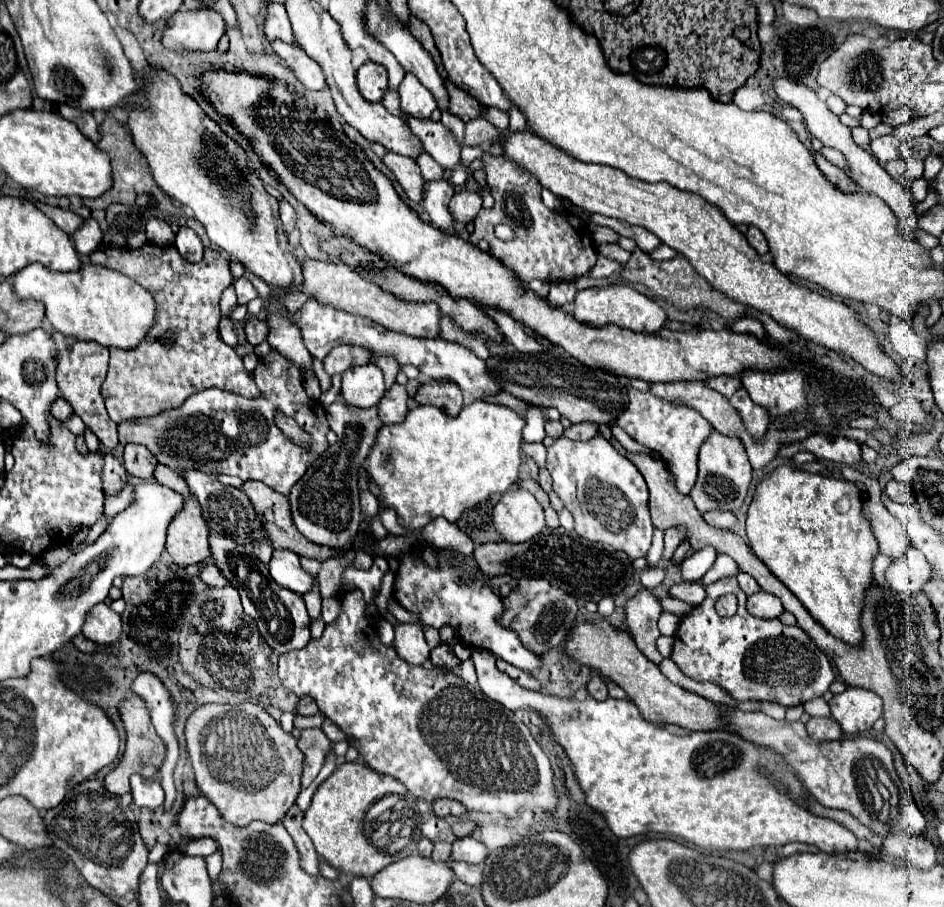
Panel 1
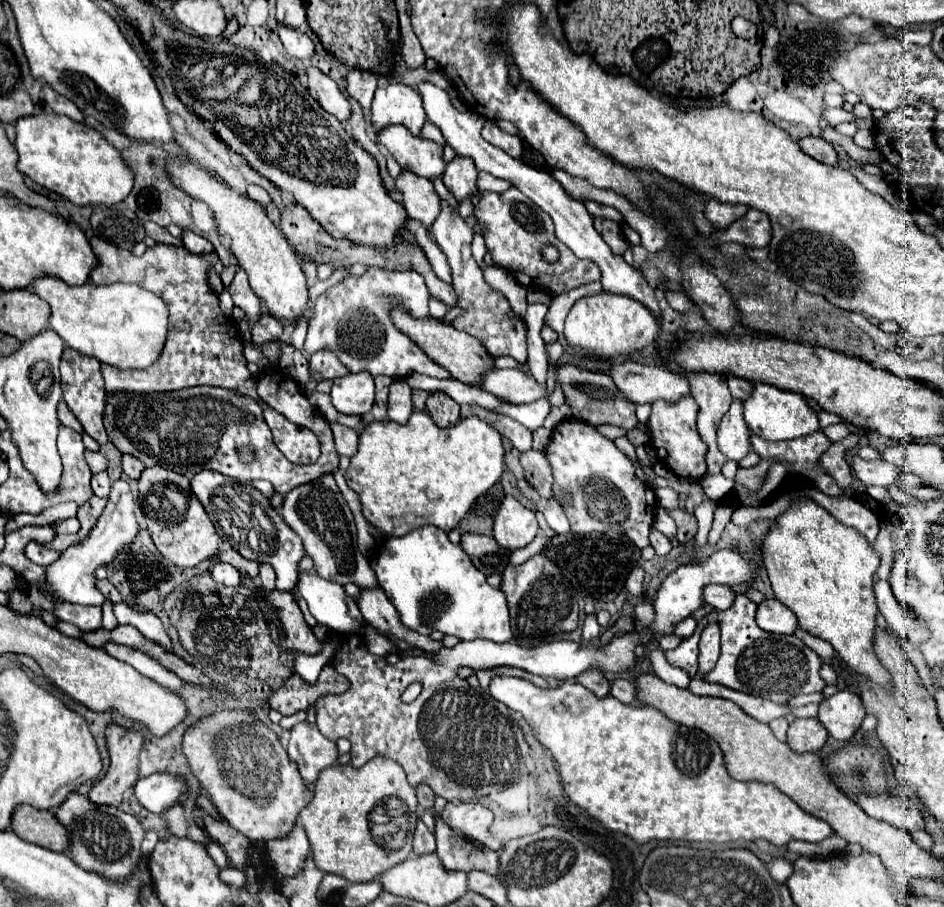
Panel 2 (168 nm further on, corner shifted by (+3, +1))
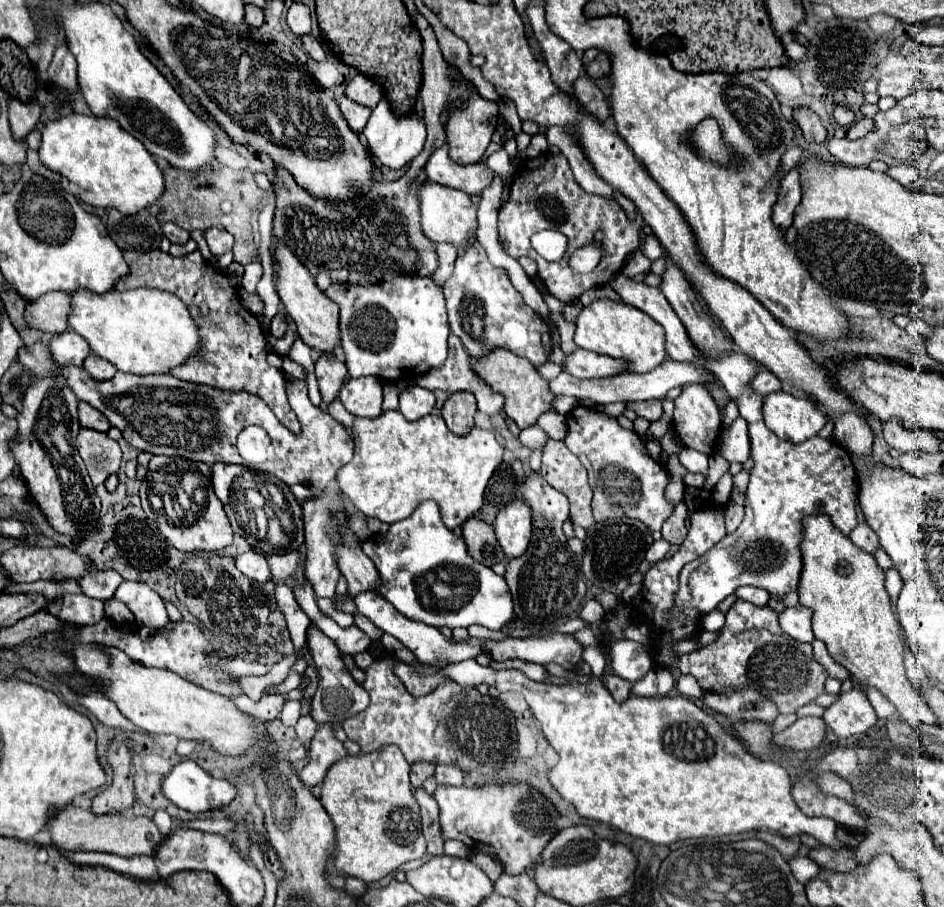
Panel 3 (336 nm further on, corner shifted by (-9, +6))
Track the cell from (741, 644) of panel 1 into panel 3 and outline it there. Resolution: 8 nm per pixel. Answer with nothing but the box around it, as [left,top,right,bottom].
[678,600,826,714]

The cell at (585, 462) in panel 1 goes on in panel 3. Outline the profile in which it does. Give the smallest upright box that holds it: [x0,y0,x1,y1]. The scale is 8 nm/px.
[564,406,674,530]

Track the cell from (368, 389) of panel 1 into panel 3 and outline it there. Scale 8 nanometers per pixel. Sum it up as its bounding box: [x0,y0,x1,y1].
[338,376,382,418]

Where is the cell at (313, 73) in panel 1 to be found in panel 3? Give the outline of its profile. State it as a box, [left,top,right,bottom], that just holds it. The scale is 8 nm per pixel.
[340,98,370,134]

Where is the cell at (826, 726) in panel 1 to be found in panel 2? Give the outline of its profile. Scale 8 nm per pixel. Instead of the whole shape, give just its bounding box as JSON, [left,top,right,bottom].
[786,719,828,753]

